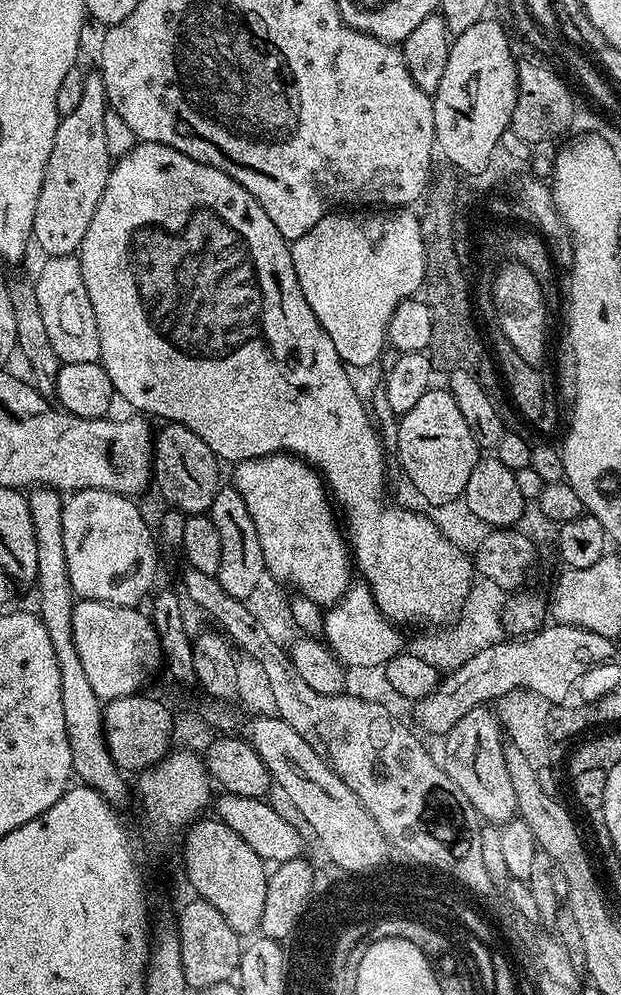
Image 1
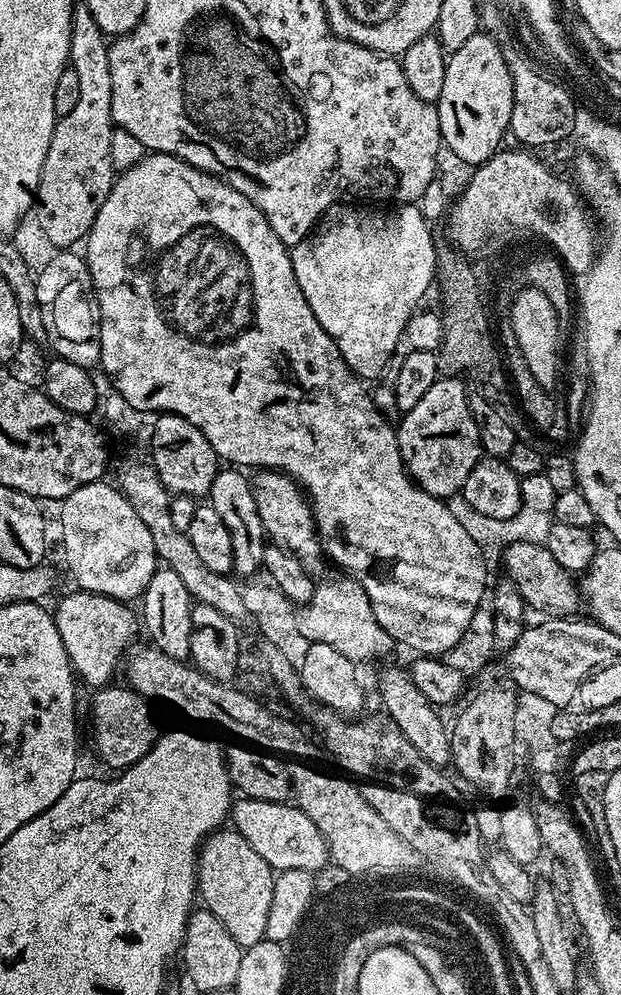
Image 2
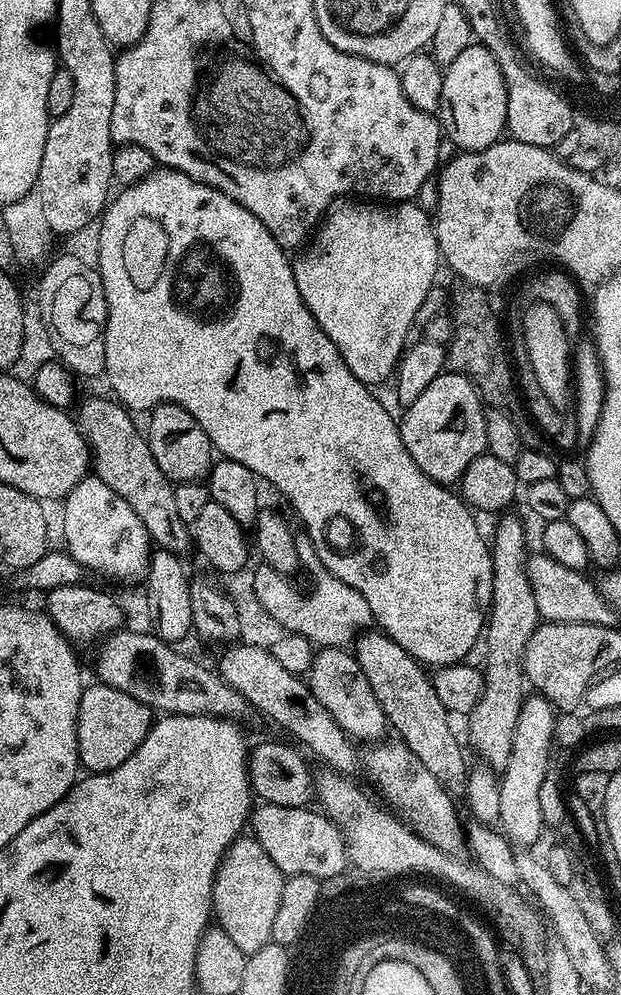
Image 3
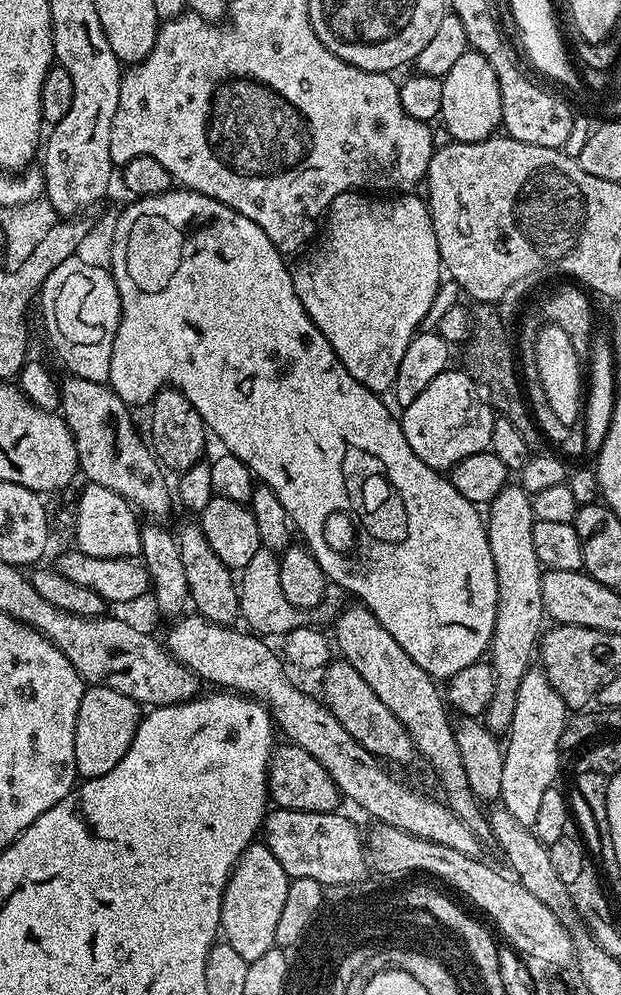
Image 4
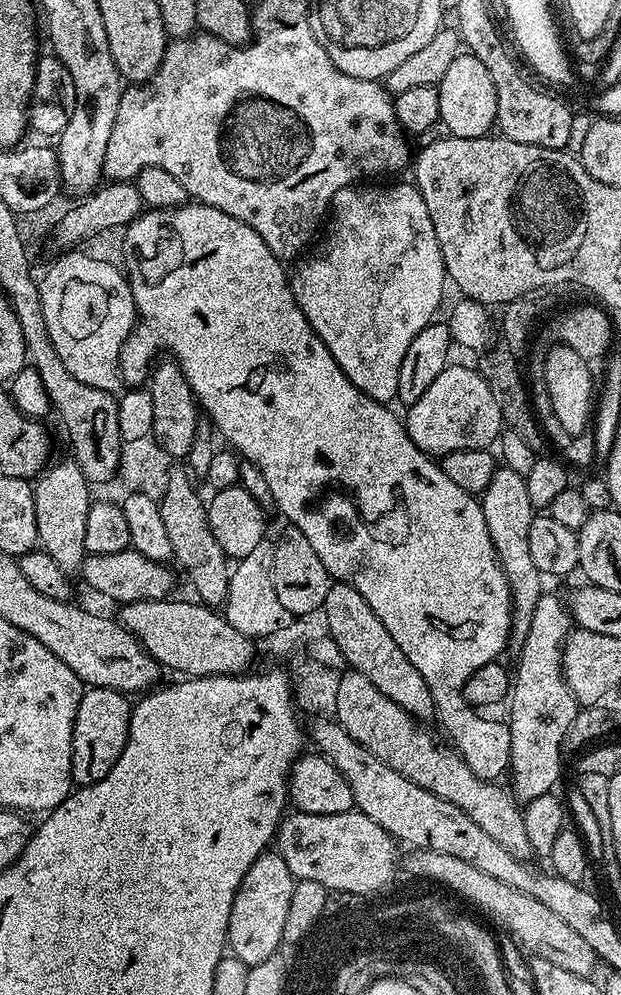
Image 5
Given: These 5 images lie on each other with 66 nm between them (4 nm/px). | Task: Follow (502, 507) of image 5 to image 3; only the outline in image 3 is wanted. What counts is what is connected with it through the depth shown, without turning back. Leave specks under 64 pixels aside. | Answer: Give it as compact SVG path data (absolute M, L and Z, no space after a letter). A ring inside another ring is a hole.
M512 514L499 517L496 533L490 539L492 606L488 610L486 627L482 633L482 648L484 644L488 651L482 663L484 689L472 712L466 716L468 740L473 750L484 756L483 763L493 770L503 770L506 762L510 762L518 714L526 699L524 647L542 623L528 577L530 549L524 533L524 521L519 515L508 515Z

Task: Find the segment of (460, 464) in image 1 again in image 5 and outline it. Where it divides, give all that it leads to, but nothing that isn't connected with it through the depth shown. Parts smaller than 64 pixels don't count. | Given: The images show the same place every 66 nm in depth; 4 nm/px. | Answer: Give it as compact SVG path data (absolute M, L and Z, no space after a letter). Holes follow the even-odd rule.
M449 363L434 378L430 390L408 409L406 427L408 436L423 452L433 458L442 458L454 450L491 449L502 431L500 407L475 367Z

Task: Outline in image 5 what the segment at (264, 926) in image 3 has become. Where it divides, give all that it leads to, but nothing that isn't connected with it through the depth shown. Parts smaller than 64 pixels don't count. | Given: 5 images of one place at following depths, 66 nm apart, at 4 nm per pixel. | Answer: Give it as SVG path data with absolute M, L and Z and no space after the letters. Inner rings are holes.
M275 850L264 852L254 862L254 866L246 870L246 878L242 878L236 891L234 906L230 910L227 942L231 955L239 958L243 964L251 966L266 962L266 958L281 951L293 883L290 866L286 866L286 862Z

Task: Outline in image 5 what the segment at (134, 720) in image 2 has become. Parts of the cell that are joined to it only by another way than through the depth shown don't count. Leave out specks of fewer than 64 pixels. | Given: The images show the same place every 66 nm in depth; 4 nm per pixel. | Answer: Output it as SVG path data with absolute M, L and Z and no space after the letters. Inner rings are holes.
M89 687L82 694L78 702L78 714L74 718L74 734L72 735L72 783L76 786L93 784L106 774L118 762L122 750L128 741L128 731L130 730L130 718L132 717L132 704L129 697L123 692L115 692L113 688L93 688Z

